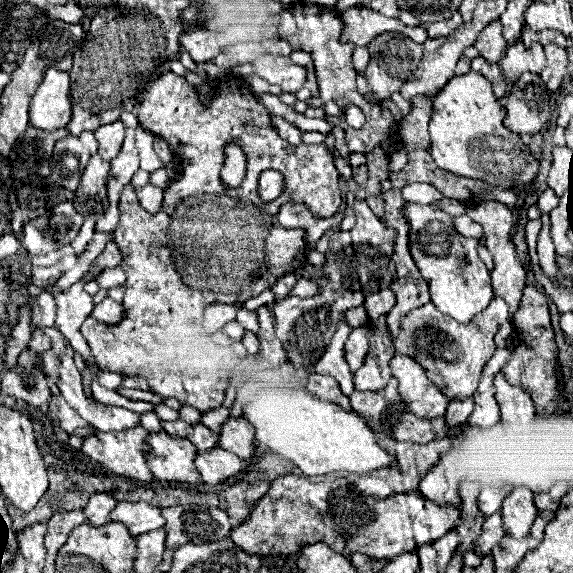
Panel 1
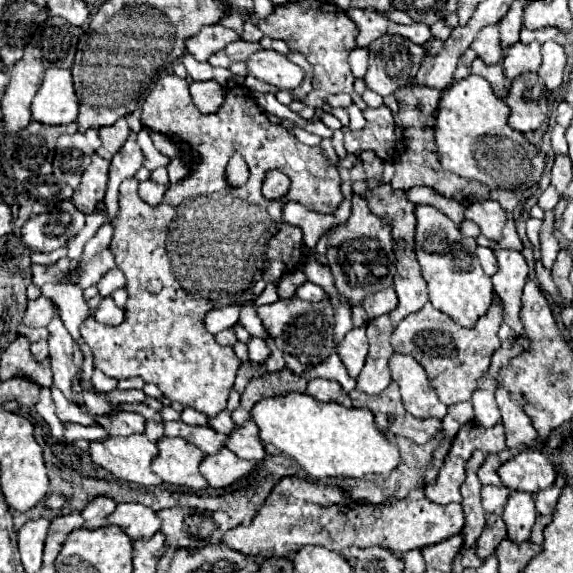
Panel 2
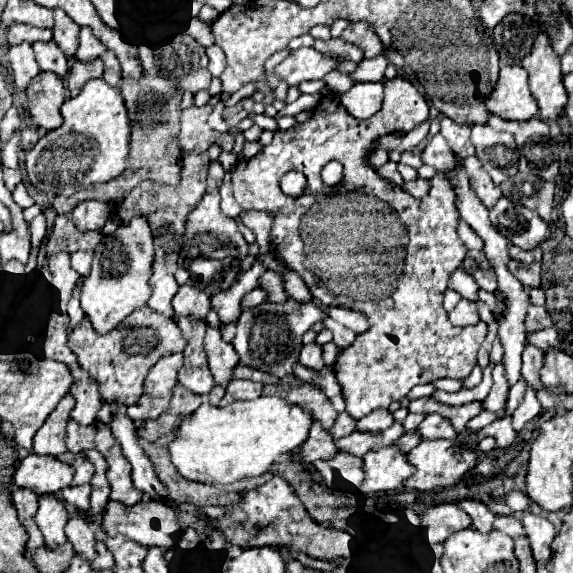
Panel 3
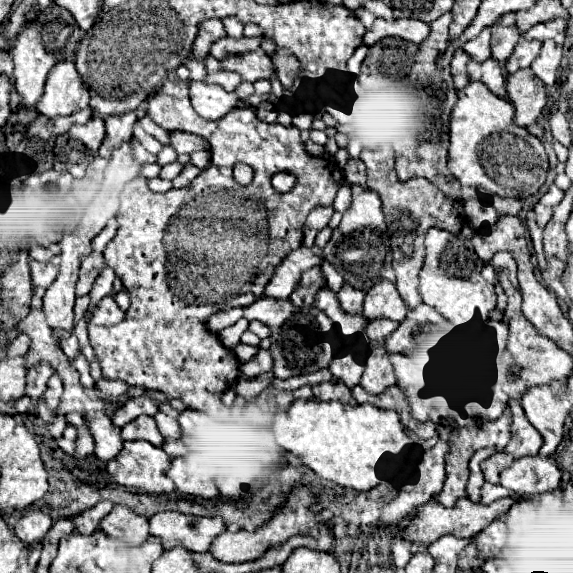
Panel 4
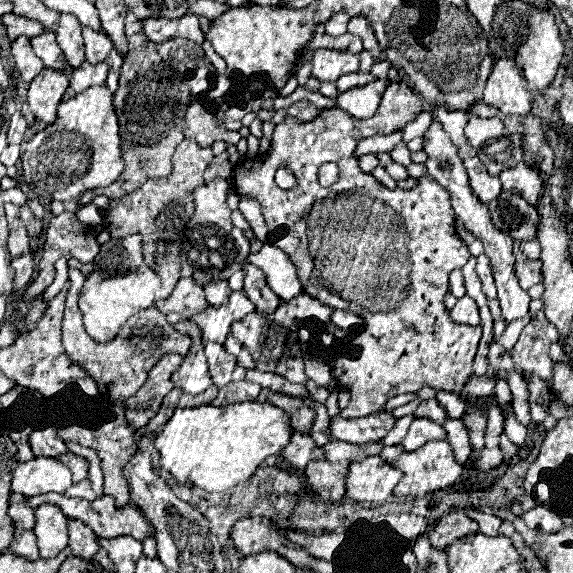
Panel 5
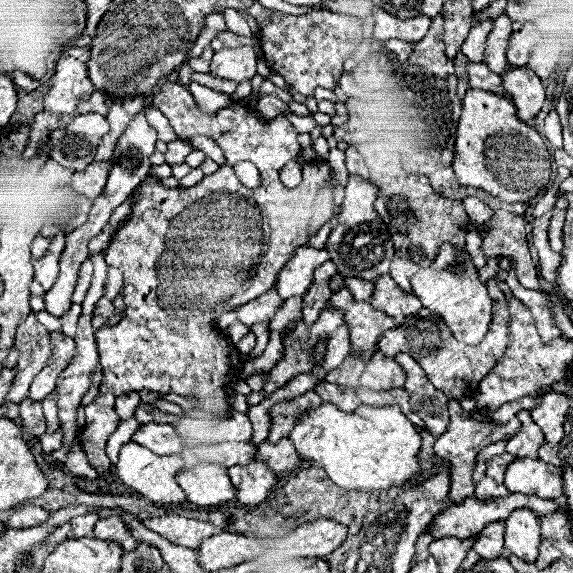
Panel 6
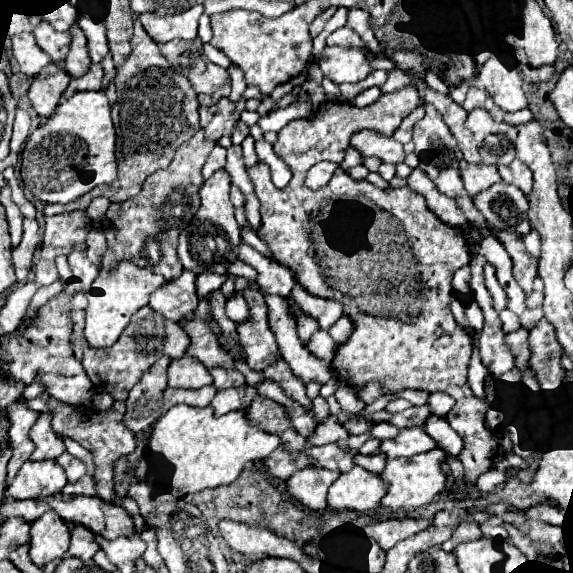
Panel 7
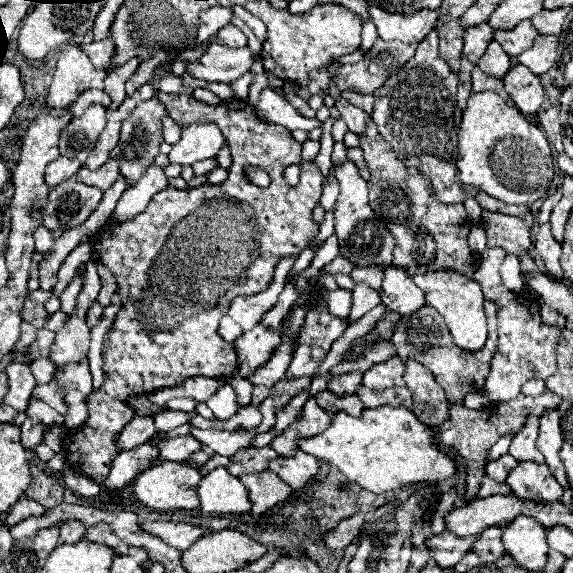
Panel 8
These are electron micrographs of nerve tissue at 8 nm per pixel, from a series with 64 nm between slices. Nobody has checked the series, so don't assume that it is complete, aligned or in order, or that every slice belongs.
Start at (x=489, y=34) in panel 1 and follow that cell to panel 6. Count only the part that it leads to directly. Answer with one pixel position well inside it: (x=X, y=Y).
(x=474, y=47)

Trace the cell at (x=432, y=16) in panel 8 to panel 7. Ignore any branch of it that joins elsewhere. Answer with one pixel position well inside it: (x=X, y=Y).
(x=183, y=26)

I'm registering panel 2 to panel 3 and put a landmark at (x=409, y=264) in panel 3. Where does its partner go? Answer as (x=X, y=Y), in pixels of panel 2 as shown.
(x=163, y=264)

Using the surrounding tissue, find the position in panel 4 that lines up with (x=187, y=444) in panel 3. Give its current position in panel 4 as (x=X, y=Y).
(x=385, y=444)

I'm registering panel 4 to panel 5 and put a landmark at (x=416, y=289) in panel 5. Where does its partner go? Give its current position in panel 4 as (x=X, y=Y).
(x=156, y=289)

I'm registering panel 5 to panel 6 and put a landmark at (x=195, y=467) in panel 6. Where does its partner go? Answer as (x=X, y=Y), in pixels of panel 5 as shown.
(x=377, y=467)

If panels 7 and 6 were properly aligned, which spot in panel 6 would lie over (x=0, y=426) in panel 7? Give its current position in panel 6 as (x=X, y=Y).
(x=572, y=426)

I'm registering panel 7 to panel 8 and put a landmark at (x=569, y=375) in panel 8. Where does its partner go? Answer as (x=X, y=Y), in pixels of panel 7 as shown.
(x=3, y=375)

